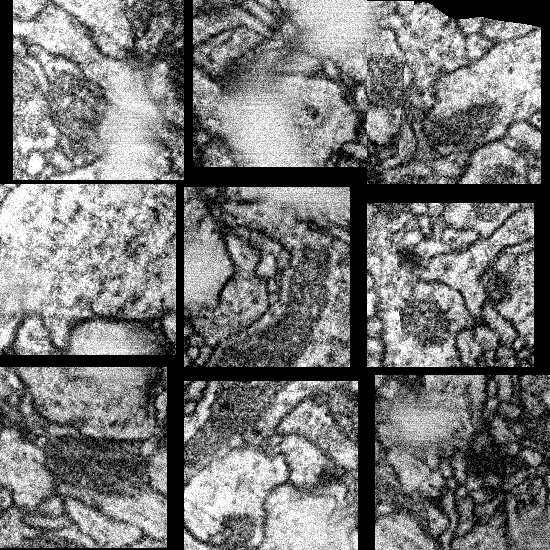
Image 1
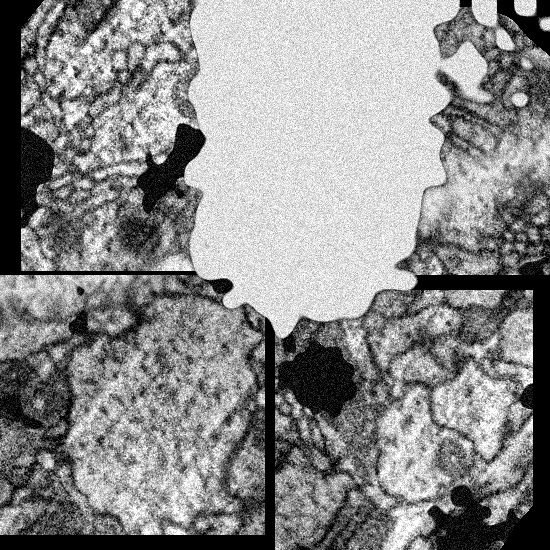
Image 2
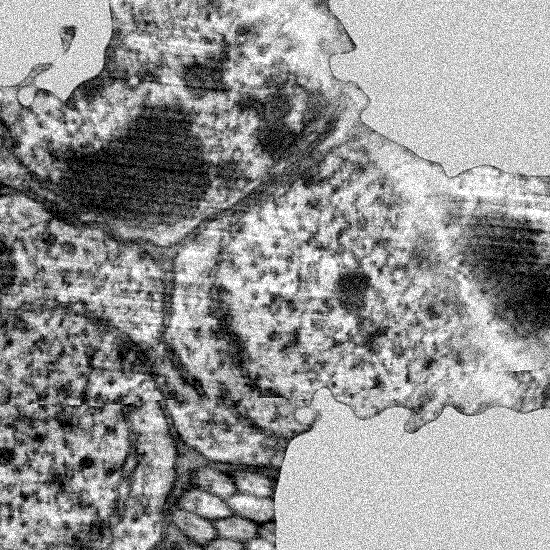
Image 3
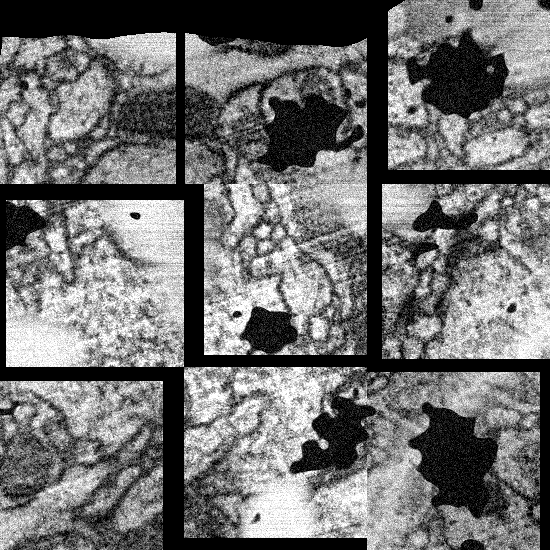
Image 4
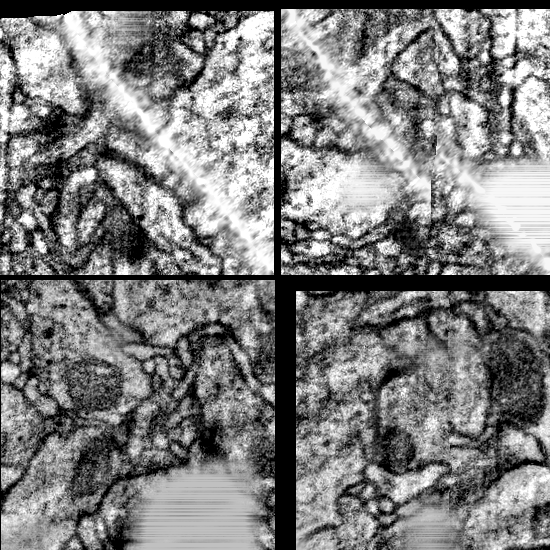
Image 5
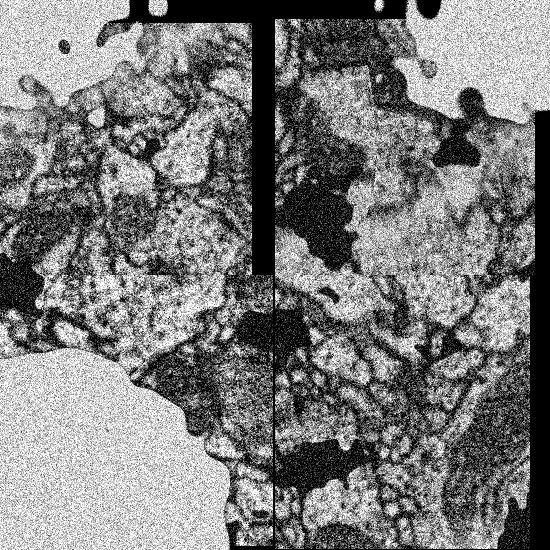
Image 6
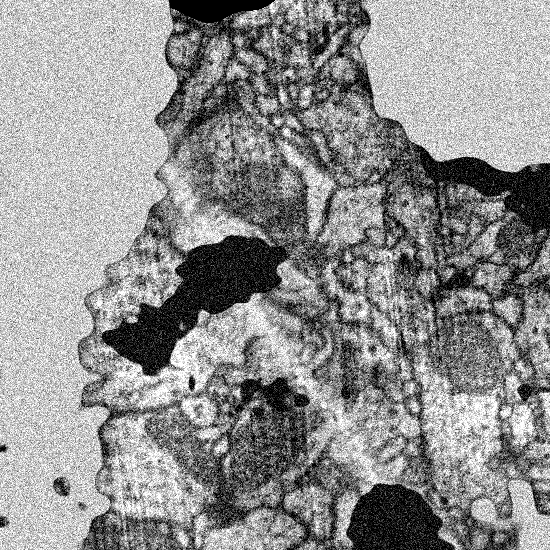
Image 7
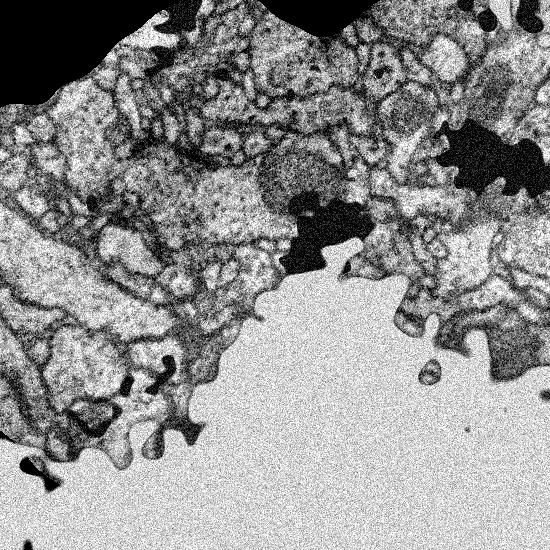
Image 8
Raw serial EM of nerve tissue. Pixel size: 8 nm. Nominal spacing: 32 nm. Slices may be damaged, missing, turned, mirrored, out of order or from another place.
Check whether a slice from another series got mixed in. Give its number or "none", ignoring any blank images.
3

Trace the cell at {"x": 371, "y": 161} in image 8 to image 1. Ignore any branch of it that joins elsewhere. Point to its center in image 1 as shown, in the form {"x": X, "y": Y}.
{"x": 460, "y": 239}

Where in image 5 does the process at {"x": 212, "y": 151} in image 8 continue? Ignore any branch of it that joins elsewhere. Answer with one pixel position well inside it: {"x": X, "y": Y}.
{"x": 309, "y": 247}

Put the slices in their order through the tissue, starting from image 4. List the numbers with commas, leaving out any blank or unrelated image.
4, 5, 1, 2, 6, 7, 8

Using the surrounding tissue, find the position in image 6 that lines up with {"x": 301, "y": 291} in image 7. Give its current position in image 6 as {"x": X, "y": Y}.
{"x": 218, "y": 74}

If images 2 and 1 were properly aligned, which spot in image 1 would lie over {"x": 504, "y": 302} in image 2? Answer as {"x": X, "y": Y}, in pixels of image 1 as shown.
{"x": 417, "y": 499}

